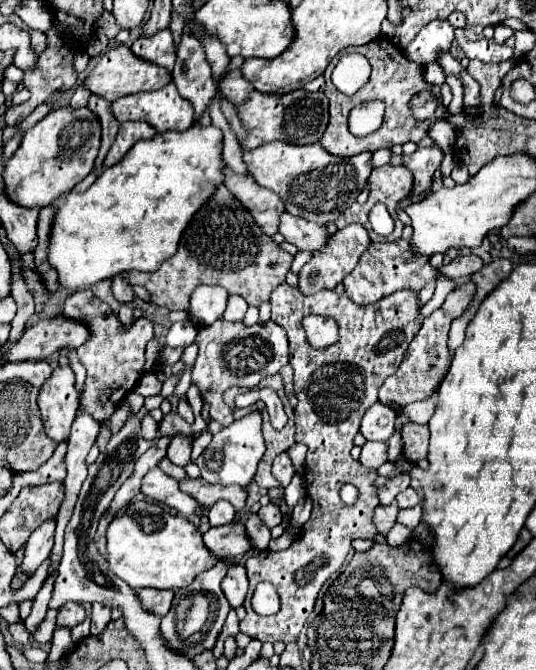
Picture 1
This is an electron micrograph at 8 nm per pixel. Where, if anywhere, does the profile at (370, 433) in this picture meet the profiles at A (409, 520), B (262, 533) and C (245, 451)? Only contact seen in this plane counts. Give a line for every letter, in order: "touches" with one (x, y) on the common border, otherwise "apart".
A: apart
B: apart
C: apart

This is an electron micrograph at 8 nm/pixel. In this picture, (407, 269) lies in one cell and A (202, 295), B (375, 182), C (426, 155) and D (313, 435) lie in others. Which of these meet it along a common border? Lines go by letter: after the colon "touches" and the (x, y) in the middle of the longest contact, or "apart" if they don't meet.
A: apart
B: touches (386, 240)
C: apart
D: touches (380, 298)

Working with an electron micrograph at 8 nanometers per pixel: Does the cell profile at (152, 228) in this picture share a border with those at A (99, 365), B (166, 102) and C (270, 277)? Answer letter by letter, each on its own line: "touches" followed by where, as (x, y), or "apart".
A: touches (80, 289)
B: touches (176, 130)
C: touches (179, 239)

